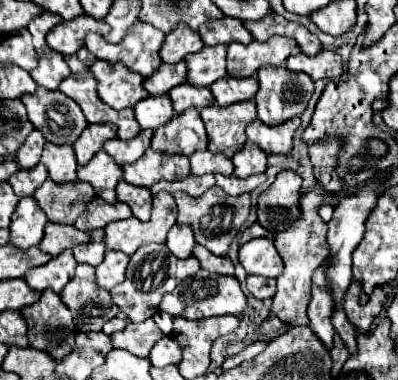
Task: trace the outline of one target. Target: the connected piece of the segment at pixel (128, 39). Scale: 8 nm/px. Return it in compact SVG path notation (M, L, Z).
M137 21L127 35L111 45L101 35L89 33L85 37L85 47L107 63L125 63L131 71L149 77L161 63L159 47L165 41L165 33L157 31L153 25Z

